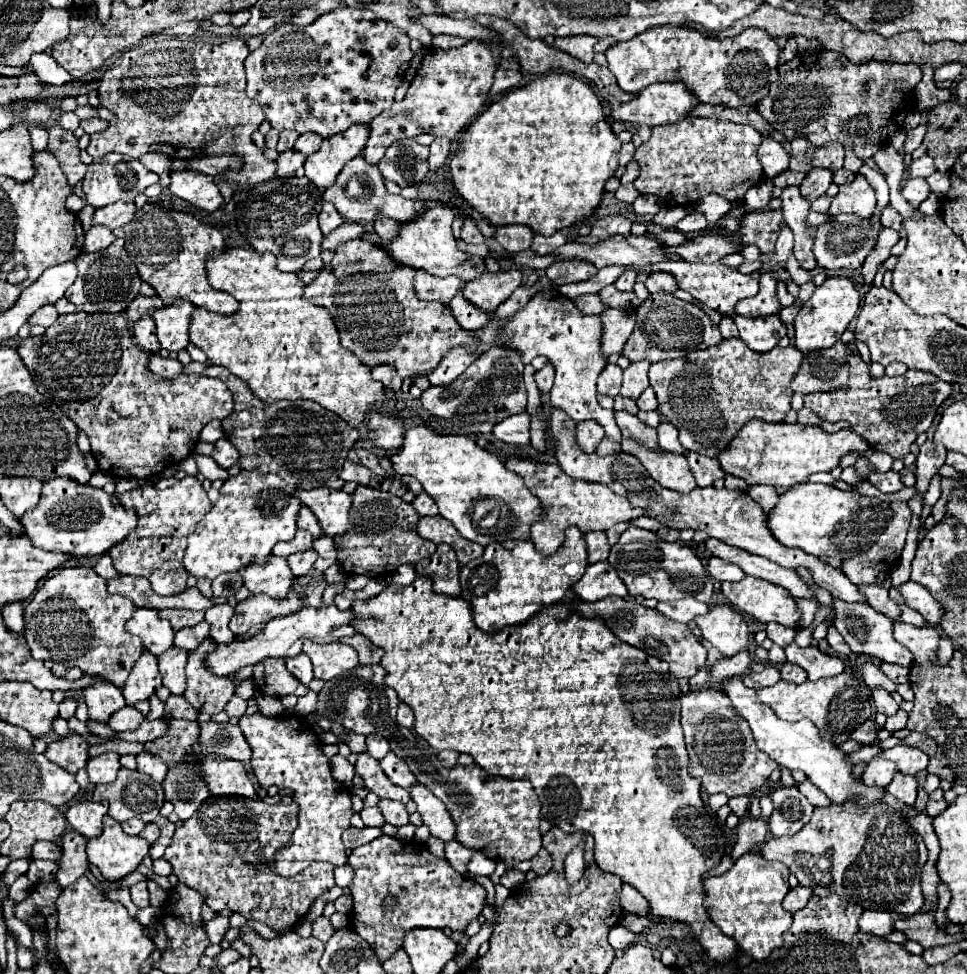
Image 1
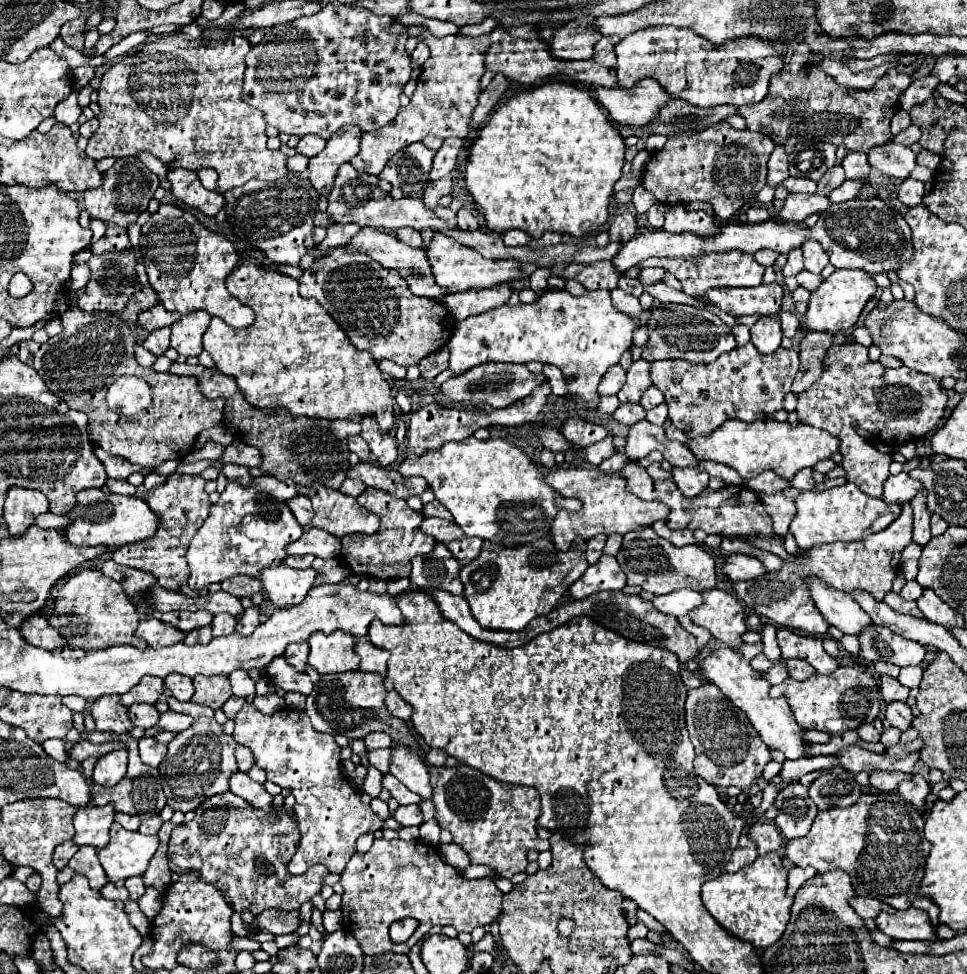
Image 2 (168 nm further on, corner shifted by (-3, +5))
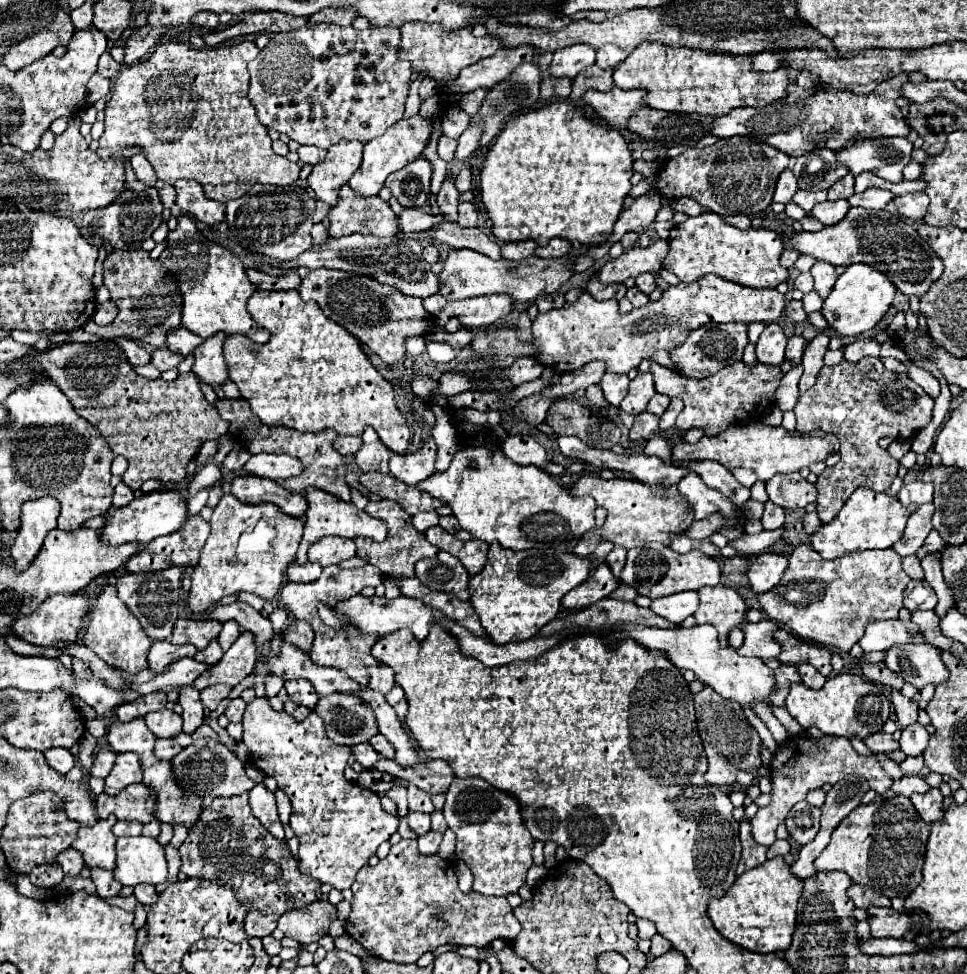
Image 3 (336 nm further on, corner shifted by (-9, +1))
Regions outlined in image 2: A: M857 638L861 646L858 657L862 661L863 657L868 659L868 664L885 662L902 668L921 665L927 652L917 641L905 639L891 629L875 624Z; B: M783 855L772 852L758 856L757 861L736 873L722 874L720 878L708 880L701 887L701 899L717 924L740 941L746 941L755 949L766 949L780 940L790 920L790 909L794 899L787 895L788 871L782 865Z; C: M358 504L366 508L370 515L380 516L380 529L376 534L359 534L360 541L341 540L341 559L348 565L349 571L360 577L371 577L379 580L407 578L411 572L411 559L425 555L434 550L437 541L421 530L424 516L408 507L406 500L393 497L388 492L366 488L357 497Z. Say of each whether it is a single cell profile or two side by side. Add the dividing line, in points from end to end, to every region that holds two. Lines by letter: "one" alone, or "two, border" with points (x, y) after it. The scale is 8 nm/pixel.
A: one
B: one
C: one

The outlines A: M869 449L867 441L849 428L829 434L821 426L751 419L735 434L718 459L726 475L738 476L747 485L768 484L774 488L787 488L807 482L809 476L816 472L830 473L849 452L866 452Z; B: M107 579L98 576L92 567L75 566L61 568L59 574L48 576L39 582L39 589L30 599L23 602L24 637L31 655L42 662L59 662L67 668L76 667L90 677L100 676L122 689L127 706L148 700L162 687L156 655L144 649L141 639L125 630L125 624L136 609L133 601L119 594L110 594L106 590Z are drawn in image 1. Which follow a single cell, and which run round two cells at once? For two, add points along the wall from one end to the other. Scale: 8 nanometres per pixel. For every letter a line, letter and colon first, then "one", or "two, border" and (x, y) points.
A: one
B: two, border (144, 649), (129, 671), (122, 689)

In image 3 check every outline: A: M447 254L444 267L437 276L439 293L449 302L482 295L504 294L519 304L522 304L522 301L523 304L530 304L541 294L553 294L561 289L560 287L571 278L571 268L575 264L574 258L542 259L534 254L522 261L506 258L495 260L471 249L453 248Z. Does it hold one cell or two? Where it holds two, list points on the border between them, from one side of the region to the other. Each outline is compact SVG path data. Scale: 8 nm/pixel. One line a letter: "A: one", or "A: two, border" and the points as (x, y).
A: one

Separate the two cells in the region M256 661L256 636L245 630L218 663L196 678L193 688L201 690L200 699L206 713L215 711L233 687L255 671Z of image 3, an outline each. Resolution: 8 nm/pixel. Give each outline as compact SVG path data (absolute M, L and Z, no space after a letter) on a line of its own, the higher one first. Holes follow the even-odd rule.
M245 630L224 652L218 663L196 678L193 688L202 690L216 684L236 687L247 675L255 671L257 661L256 636Z
M216 684L202 689L200 692L200 699L206 713L215 711L219 705L218 703L220 703L222 699L226 699L226 697L230 695L232 689L230 685L226 684Z

